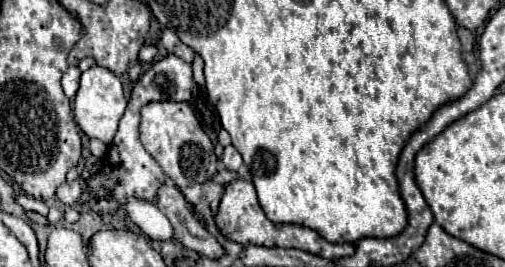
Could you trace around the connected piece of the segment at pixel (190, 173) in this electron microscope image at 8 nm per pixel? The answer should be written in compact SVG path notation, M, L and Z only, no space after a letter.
M168 100L150 102L144 106L140 120L140 142L178 188L186 188L196 182L208 182L216 174L218 158L214 156L214 144L204 134L194 110L186 102Z

